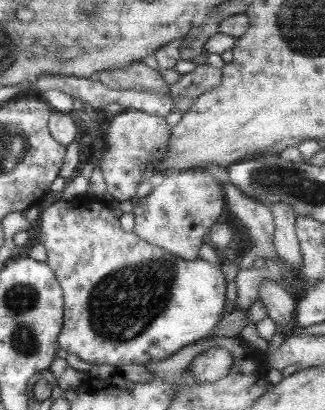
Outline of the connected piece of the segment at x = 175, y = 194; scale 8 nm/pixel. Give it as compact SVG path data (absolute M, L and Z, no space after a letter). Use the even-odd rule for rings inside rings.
M204 169L169 170L160 176L153 191L137 200L134 209L134 233L180 259L200 259L198 252L209 229L224 212L222 184Z

